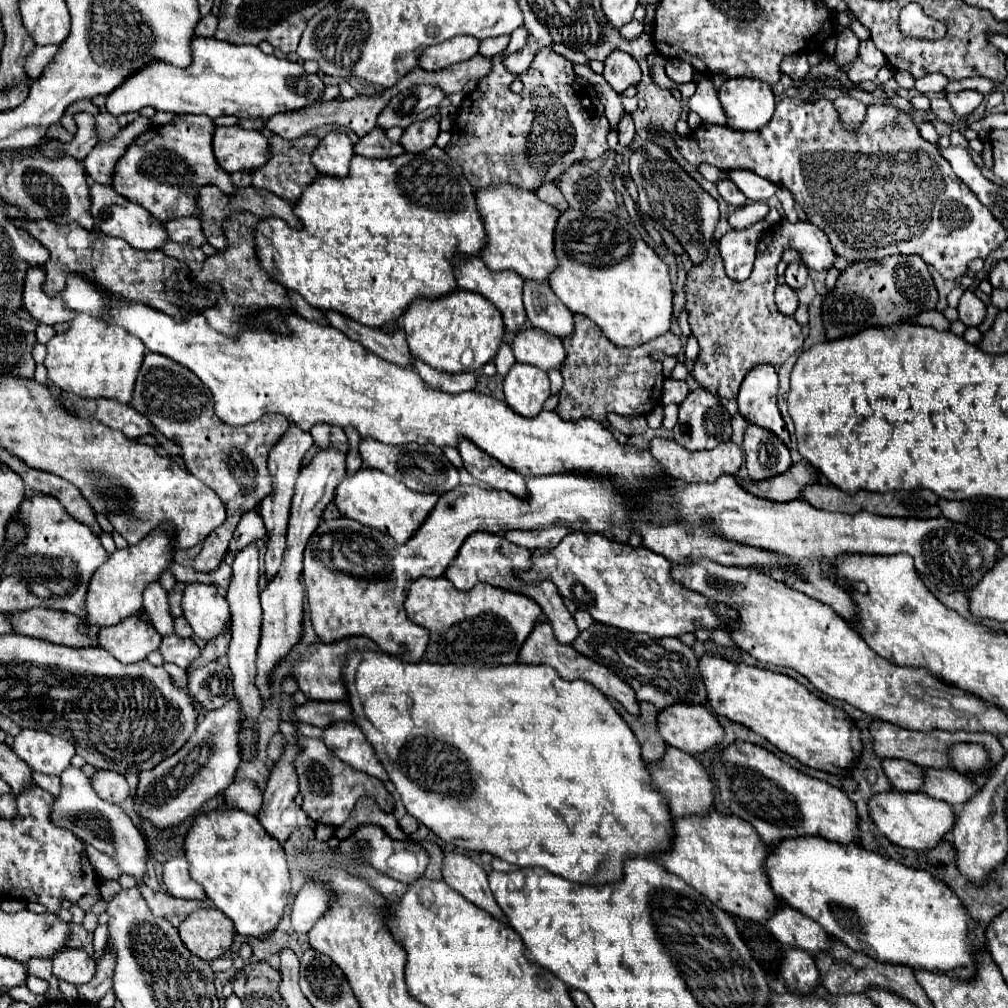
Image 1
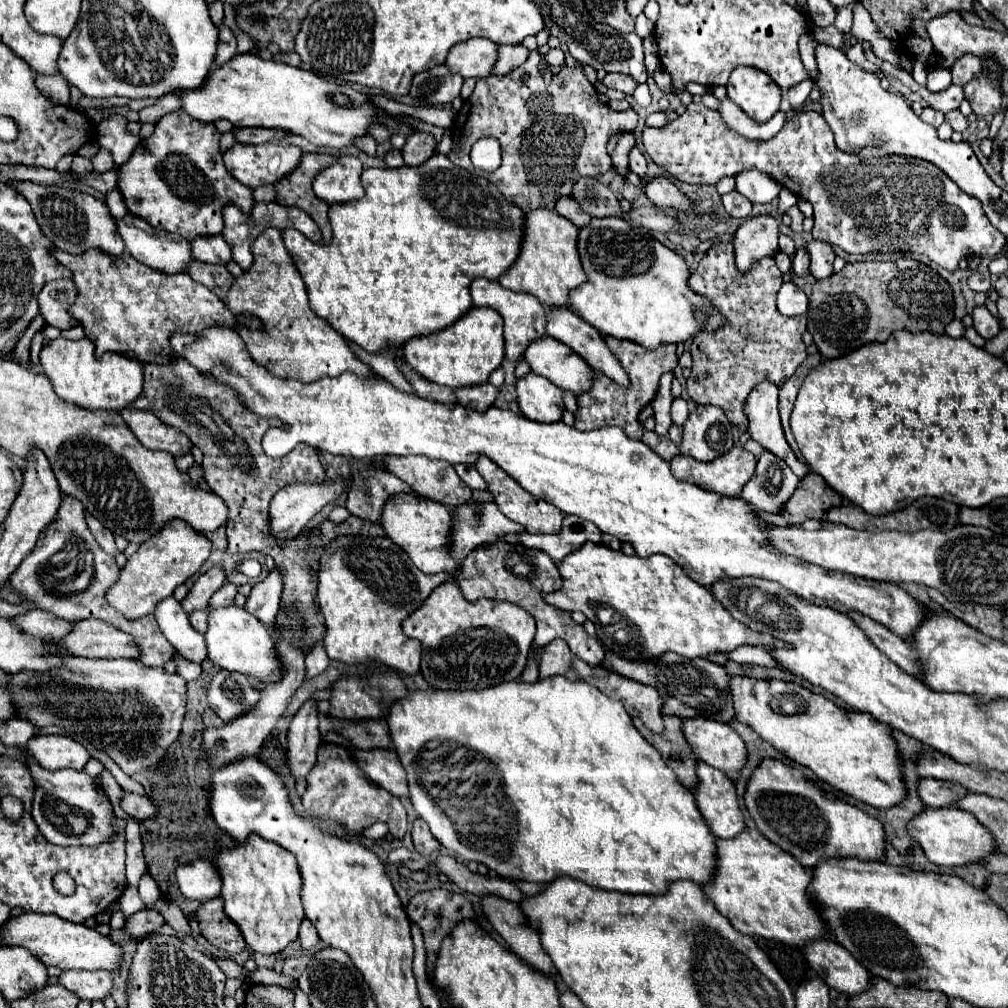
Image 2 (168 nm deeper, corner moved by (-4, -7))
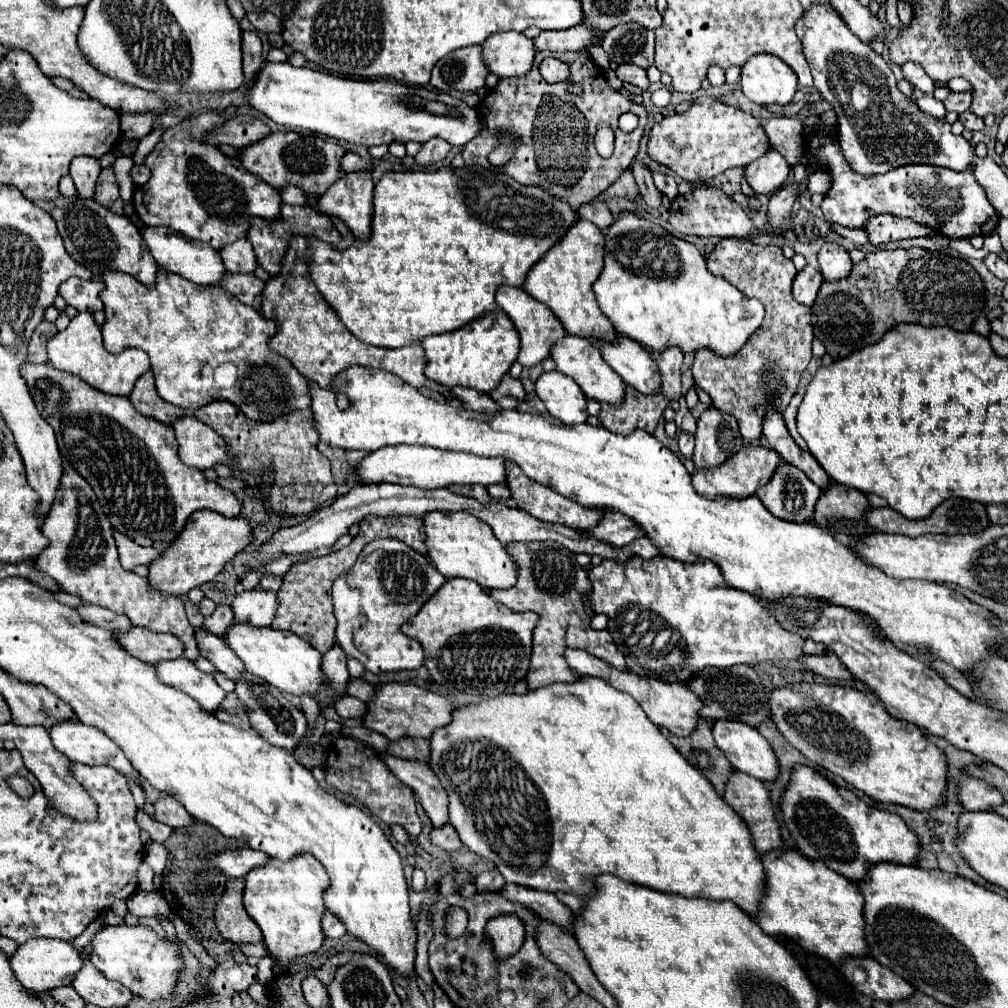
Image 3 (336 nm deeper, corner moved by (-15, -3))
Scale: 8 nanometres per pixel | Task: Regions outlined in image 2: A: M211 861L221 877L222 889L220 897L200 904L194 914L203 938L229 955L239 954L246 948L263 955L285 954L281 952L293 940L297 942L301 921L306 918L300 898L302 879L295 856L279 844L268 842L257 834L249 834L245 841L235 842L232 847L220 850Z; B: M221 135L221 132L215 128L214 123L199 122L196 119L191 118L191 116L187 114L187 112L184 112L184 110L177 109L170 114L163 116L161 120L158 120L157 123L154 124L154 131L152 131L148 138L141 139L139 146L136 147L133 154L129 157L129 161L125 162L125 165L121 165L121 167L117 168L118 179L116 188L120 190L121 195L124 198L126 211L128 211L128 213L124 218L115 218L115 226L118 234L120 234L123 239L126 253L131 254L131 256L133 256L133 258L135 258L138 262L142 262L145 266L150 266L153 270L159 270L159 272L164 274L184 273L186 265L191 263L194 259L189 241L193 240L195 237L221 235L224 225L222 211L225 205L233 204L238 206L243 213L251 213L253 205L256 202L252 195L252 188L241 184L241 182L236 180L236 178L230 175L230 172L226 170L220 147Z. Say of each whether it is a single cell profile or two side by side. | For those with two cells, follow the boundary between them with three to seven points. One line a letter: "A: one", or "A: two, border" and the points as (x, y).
A: two, border (220, 897), (225, 915), (237, 927), (247, 947)
B: two, border (128, 213), (142, 217), (150, 224), (159, 228), (179, 233), (188, 241)

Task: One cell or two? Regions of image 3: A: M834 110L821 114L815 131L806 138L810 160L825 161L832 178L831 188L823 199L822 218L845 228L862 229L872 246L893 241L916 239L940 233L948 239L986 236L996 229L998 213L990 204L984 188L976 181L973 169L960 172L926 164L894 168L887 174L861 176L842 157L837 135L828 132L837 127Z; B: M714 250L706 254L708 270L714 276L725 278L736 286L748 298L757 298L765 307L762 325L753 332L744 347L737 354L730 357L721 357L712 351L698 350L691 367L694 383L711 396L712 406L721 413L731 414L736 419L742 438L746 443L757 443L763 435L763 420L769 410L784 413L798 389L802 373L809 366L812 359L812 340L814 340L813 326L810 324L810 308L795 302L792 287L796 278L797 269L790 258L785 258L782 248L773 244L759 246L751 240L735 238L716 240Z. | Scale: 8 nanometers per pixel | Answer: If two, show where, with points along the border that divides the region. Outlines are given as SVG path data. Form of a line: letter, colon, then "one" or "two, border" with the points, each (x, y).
A: two, border (862, 228), (874, 215), (889, 213), (898, 217), (919, 221), (928, 225), (934, 231)
B: one

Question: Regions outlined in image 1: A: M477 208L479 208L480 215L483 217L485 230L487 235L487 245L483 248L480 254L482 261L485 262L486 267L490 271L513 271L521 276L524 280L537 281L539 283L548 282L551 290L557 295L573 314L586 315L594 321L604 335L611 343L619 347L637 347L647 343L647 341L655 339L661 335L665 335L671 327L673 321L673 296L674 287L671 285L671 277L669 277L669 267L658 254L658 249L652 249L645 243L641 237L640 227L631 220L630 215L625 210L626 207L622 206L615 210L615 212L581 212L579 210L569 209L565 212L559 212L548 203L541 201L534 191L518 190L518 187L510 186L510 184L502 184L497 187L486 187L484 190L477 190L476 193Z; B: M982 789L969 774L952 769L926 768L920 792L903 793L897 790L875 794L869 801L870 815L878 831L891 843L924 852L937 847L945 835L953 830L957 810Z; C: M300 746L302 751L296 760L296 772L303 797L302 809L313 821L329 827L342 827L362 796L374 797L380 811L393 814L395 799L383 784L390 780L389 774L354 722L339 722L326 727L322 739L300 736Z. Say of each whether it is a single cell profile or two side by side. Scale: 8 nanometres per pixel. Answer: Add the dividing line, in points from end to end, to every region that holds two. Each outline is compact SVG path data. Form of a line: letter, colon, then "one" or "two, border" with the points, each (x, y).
A: two, border (562, 212), (558, 217), (554, 230), (554, 253), (558, 264), (548, 277), (548, 281)
B: two, border (920, 792), (925, 792), (934, 798), (948, 802), (957, 809)
C: two, border (322, 739), (344, 762), (358, 770), (378, 777), (383, 782)

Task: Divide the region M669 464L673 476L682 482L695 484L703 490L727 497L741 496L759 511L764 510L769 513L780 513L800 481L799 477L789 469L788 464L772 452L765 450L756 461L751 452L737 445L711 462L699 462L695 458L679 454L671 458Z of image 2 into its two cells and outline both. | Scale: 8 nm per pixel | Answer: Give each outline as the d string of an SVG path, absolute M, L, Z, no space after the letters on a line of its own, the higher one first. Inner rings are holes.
M736 445L734 448L731 448L729 452L715 458L715 460L711 462L699 462L695 460L695 458L679 454L671 458L669 464L673 476L682 482L695 484L695 486L699 486L699 488L703 488L703 490L716 492L723 496L740 497L745 483L748 482L753 476L753 473L755 473L756 458L744 447L737 447Z
M765 450L756 461L755 473L742 488L741 497L759 511L780 513L799 481L785 461Z

